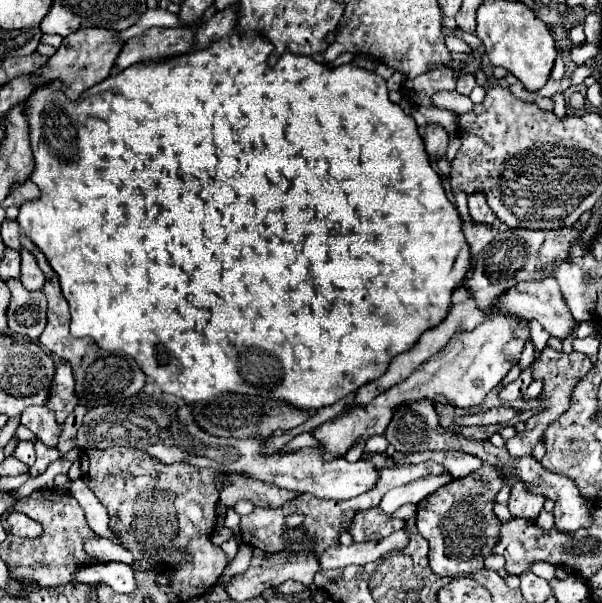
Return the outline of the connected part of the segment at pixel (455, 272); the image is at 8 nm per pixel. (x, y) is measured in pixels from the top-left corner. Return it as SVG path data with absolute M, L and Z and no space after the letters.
M242 32L242 36L230 34L228 38L220 38L220 40L212 42L204 50L194 50L190 54L172 56L172 58L160 60L158 64L152 60L134 64L134 66L126 68L124 72L118 72L116 76L108 76L106 80L96 84L92 90L84 92L84 96L80 96L78 100L68 100L68 96L62 92L62 80L52 80L48 84L38 86L32 92L32 96L24 102L24 116L26 116L28 126L30 126L30 146L32 146L34 160L36 160L36 166L34 166L30 180L40 188L42 194L40 194L40 198L24 202L20 206L20 214L18 214L16 222L20 226L20 232L24 236L28 236L44 252L50 266L58 274L62 294L70 304L70 314L72 314L70 334L74 338L92 338L104 350L128 352L128 356L132 356L140 364L142 372L146 376L154 378L154 382L160 386L162 392L174 394L186 402L210 400L212 396L224 394L224 392L240 392L240 394L254 394L254 396L264 396L264 398L280 398L280 400L296 404L298 408L304 408L304 410L318 410L322 406L338 402L340 398L348 396L350 392L356 392L366 382L380 378L396 354L412 348L424 330L428 330L430 326L436 326L436 324L440 324L440 320L444 320L444 316L450 308L450 296L452 296L454 286L460 284L466 278L466 272L470 270L470 250L468 250L468 244L466 244L464 234L460 230L458 212L450 204L450 200L446 198L446 192L442 188L440 174L430 166L430 158L424 150L422 136L416 130L416 122L412 116L404 114L404 110L398 104L390 102L384 78L380 78L374 72L362 70L354 64L344 64L338 68L326 68L324 64L318 64L310 56L292 56L290 52L285 52L276 66L270 66L270 64L266 64L268 52L274 52L274 44L270 44L262 34Z

